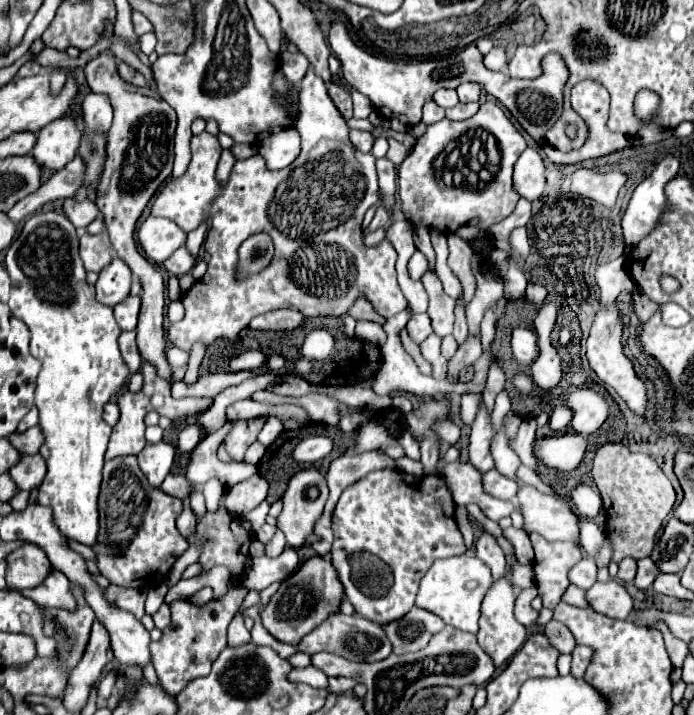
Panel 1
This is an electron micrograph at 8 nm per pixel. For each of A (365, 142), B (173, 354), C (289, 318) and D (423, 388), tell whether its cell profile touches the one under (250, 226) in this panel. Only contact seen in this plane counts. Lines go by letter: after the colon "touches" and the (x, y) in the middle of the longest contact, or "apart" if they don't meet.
A: touches (351, 142)
B: touches (180, 348)
C: touches (274, 310)
D: touches (394, 314)

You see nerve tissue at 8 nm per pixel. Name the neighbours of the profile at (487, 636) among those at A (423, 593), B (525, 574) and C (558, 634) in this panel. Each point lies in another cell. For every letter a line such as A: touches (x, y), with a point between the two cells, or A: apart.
A: touches (480, 606)
B: touches (512, 583)
C: apart

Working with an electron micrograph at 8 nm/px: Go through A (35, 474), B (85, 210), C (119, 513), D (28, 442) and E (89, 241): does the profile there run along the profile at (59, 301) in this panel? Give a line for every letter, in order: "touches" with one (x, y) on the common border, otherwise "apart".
A: touches (45, 466)
B: touches (68, 219)
C: touches (98, 504)
D: touches (44, 437)
E: touches (80, 256)

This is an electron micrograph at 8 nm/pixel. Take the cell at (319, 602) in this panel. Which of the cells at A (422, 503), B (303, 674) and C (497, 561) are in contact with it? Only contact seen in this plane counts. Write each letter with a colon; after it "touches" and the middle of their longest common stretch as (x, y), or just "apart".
A: touches (337, 574)
B: apart
C: apart

